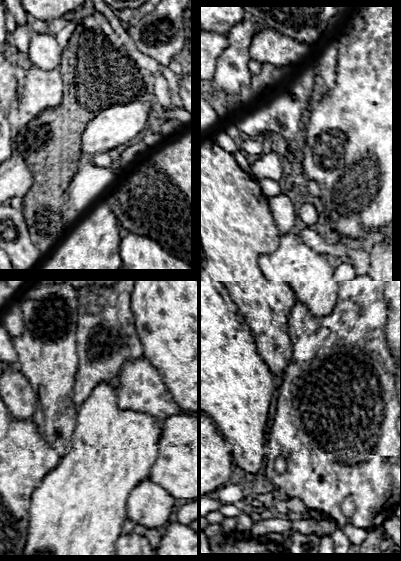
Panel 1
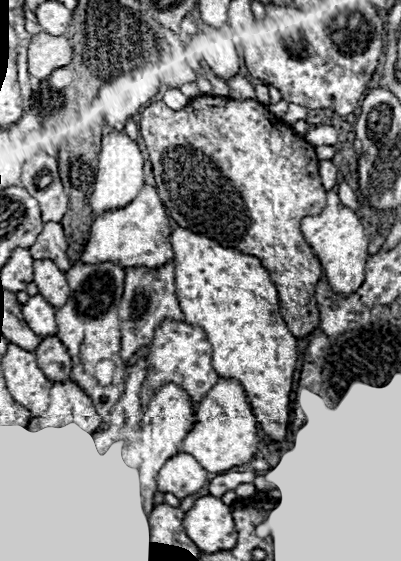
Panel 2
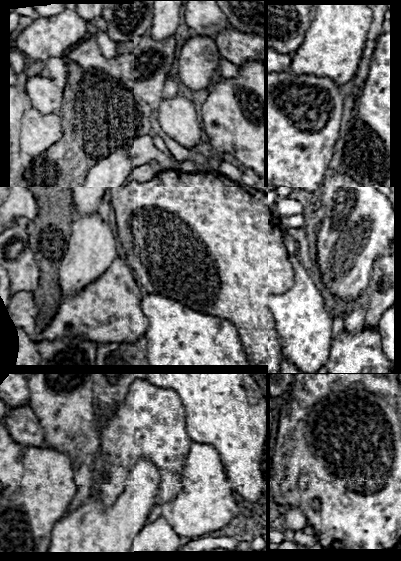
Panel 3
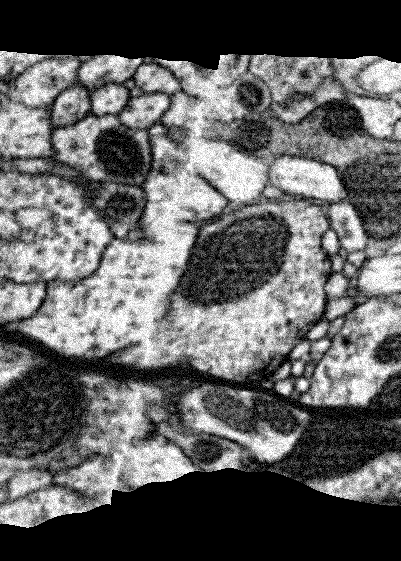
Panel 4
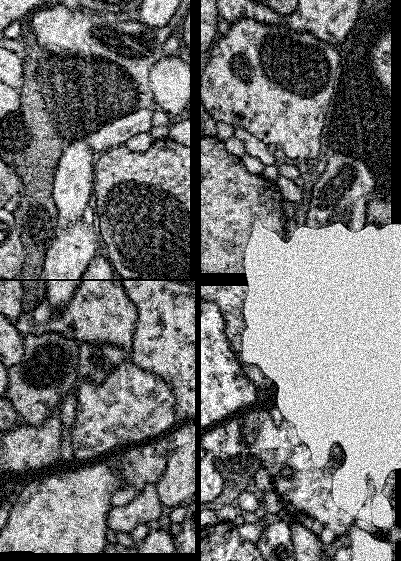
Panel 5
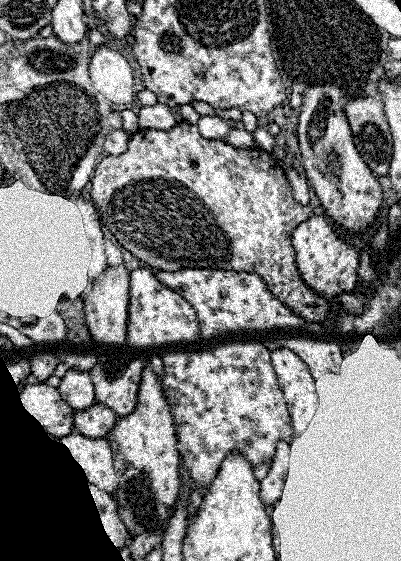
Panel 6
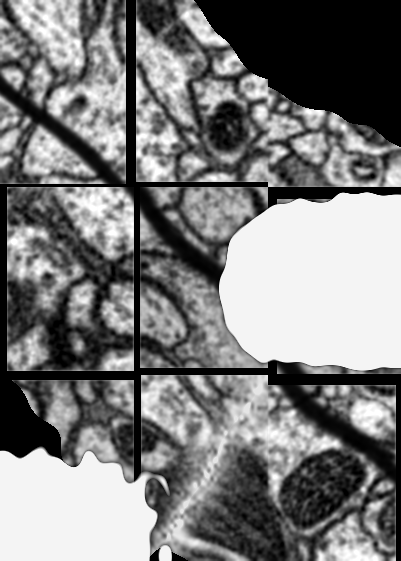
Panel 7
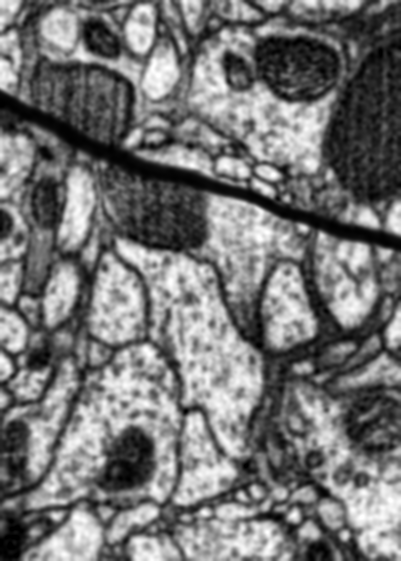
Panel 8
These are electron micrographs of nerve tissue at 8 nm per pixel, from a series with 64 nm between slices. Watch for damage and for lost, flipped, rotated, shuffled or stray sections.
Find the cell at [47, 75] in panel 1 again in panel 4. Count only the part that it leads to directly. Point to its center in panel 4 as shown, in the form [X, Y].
[377, 116]

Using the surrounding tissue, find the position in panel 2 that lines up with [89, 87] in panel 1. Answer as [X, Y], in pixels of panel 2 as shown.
[102, 51]

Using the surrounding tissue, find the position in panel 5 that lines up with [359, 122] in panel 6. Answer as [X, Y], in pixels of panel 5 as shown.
[370, 215]

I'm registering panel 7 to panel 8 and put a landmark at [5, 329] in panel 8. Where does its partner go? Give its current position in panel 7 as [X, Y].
[278, 121]

